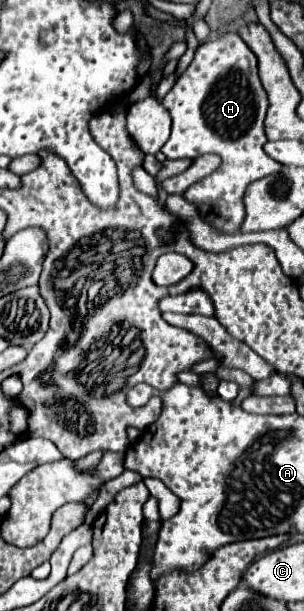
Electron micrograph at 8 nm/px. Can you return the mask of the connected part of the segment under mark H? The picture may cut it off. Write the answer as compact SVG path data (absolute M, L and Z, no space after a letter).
M224 34L224 36L212 36L208 42L200 44L196 50L196 56L188 70L178 78L178 82L172 86L172 90L162 100L164 108L172 116L172 134L168 142L162 146L162 152L166 156L184 156L184 158L196 158L202 154L218 154L222 156L222 164L218 170L214 170L204 180L192 184L182 196L190 204L210 204L208 210L208 224L224 234L236 234L240 232L240 226L244 222L244 192L246 188L268 176L282 172L282 164L272 160L264 152L266 134L264 134L264 114L268 108L268 98L262 88L260 76L258 76L258 60L254 52L244 44L244 40L238 34Z

